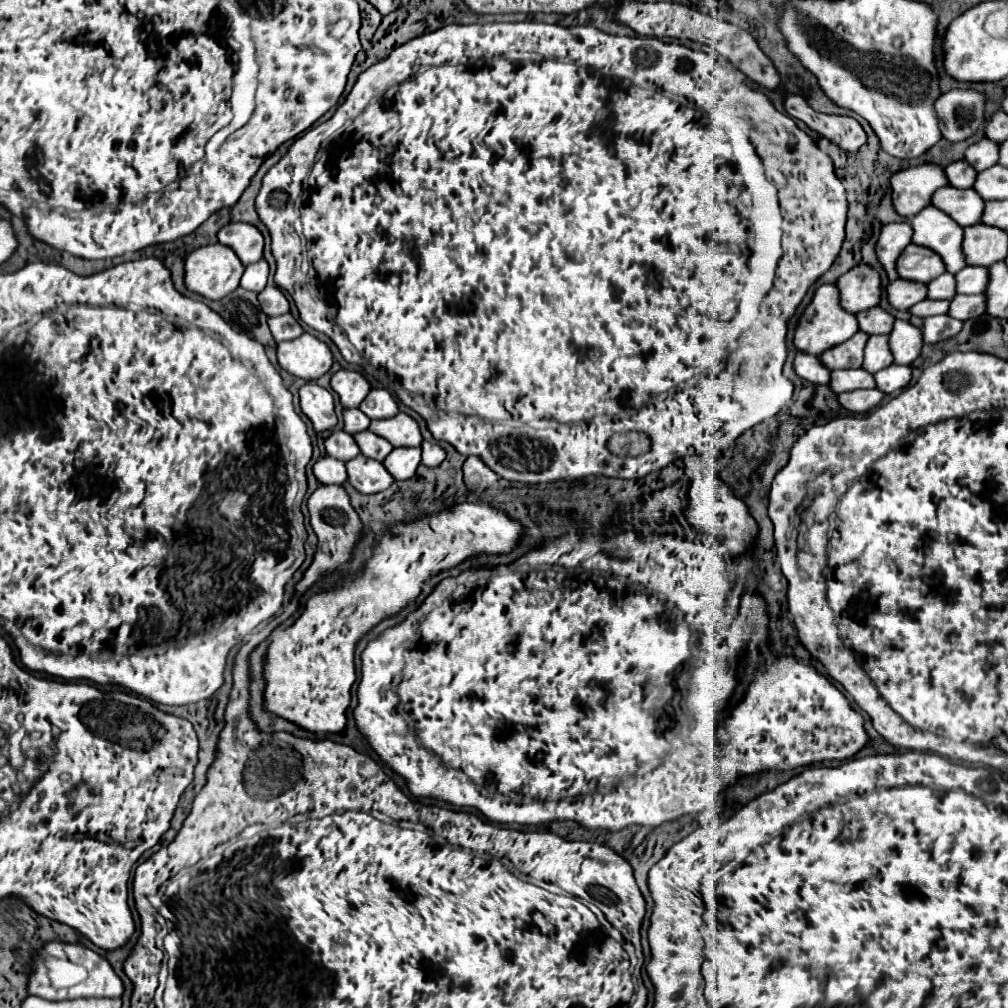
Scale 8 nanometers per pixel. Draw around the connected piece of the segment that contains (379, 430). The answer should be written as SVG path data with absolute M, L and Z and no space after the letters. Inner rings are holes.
M404 412L396 414L394 418L388 418L388 420L372 420L368 430L386 438L394 448L420 446L420 442L422 442L422 434L420 434L416 420L412 420Z

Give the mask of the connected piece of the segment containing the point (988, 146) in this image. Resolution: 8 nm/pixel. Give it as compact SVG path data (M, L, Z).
M982 138L980 142L968 146L968 150L964 154L964 160L976 172L982 172L982 170L994 166L996 164L996 158L998 158L998 144L996 142L990 142L988 138Z

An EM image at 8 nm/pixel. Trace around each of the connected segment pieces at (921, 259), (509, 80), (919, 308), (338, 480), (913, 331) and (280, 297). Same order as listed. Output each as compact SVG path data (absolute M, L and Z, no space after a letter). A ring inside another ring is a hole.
M908 244L904 248L900 258L896 260L896 270L902 280L920 282L920 284L928 284L936 276L946 272L944 264L940 262L940 256L936 252L932 252L924 246L916 246L916 244Z
M520 22L520 24L470 24L470 26L450 24L450 26L444 26L444 28L438 28L436 32L422 34L418 38L412 38L412 40L404 42L386 60L370 66L366 72L362 72L358 76L358 82L354 84L352 92L346 96L344 104L336 110L336 114L326 124L320 124L320 126L304 132L302 136L298 136L294 140L294 144L288 148L288 152L280 158L280 162L276 162L268 170L268 174L262 178L262 188L260 188L258 196L256 196L256 212L258 212L260 220L264 222L264 226L268 228L270 238L272 238L272 254L274 254L276 264L278 264L274 282L280 288L288 290L288 294L292 296L292 300L294 300L294 304L296 304L296 308L300 312L300 320L304 324L312 326L314 330L326 334L338 346L338 350L340 350L340 354L342 354L342 358L346 362L358 364L364 370L364 374L374 376L384 388L388 388L390 392L394 392L408 408L412 408L414 412L418 412L426 420L428 430L432 432L432 436L438 442L442 440L442 442L452 444L464 456L474 454L474 456L482 458L492 470L496 470L496 474L500 478L523 484L551 483L556 482L556 480L580 480L580 478L586 478L586 476L644 478L646 474L650 474L654 470L660 470L660 468L668 466L670 462L678 461L678 464L688 466L689 471L693 470L690 472L693 472L694 480L688 478L688 482L694 484L692 486L692 498L698 504L704 504L708 500L708 492L710 492L710 486L712 486L712 480L709 480L709 455L718 455L724 449L729 448L744 430L748 430L748 428L752 428L752 426L756 426L756 424L760 424L760 422L764 422L764 420L768 420L772 416L776 416L780 412L780 408L792 398L794 386L792 386L792 382L788 378L782 376L782 364L784 364L786 354L788 354L788 350L786 350L786 330L788 330L786 322L796 312L796 308L802 302L806 290L832 266L834 258L838 256L840 246L844 242L844 224L846 224L848 202L846 202L846 190L840 184L840 180L836 178L834 166L832 166L832 160L828 158L828 154L824 150L820 150L818 144L806 132L802 132L794 124L794 120L790 116L778 112L772 106L772 102L768 100L768 96L764 96L760 90L748 88L744 82L740 82L734 76L732 68L728 70L728 68L720 66L710 54L706 54L706 52L694 52L694 50L690 50L690 48L686 48L682 44L662 42L658 38L610 36L610 34L600 32L594 26L564 28L564 26L558 26L558 24ZM736 130L744 132L748 136L750 144L754 144L756 154L762 160L764 178L768 178L770 184L776 188L778 208L780 208L780 214L782 214L782 240L780 240L782 258L780 258L780 262L778 262L778 266L774 270L774 286L766 294L768 306L772 306L772 310L774 310L774 318L772 318L772 314L740 316L740 312L736 312L736 306L740 304L742 282L744 282L744 276L746 276L746 242L748 242L748 238L746 238L746 232L748 232L748 202L746 202L746 196L734 196L734 188L730 188L730 186L736 186L736 180L742 180L742 174L734 168L734 140L736 140ZM298 196L300 196L300 224L302 224L302 238L304 238L306 262L310 266L308 272L302 272L302 268L300 268L303 257L302 242L298 234L296 234L296 228L294 228L294 222L299 218L298 210L294 208L294 202L296 202ZM728 324L732 324L730 328L734 328L738 332L736 338L734 338L732 330L726 330Z
M922 300L922 302L918 302L916 306L910 308L910 314L920 316L920 318L938 316L938 314L946 314L948 306L950 306L948 300Z
M322 456L314 466L312 472L320 484L344 484L346 482L346 470L344 462L332 458L332 456Z
M896 320L894 328L890 332L888 344L890 344L890 352L894 356L894 364L910 366L918 358L918 354L922 350L920 328L912 326L910 322Z
M266 286L258 294L258 302L260 302L260 308L266 312L266 316L280 316L290 310L286 296L276 286Z

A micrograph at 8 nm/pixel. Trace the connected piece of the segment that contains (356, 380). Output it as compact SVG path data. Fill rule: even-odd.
M338 370L332 376L330 384L332 390L340 396L344 408L358 408L370 392L368 380L360 372L352 372L352 370Z

